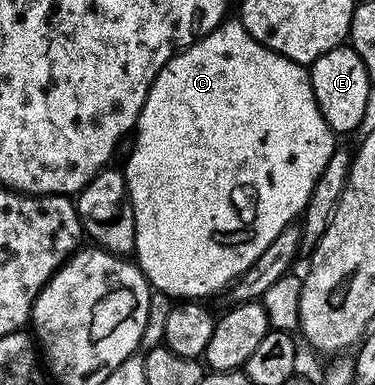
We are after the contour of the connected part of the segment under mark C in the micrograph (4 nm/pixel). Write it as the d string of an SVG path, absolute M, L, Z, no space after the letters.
M224 19L208 36L201 36L188 48L176 52L170 62L159 71L139 112L139 123L133 129L135 145L127 156L127 193L131 195L135 215L133 256L152 289L172 298L207 298L203 296L211 296L219 291L222 293L234 284L245 269L253 266L253 262L257 262L257 258L265 254L265 246L269 246L269 242L273 242L273 238L277 238L277 234L281 234L287 224L302 217L309 202L309 194L313 194L313 186L321 170L325 170L325 162L329 162L337 147L336 133L331 131L317 106L310 71L304 65L269 50L253 39L247 33L242 19L231 19Z

